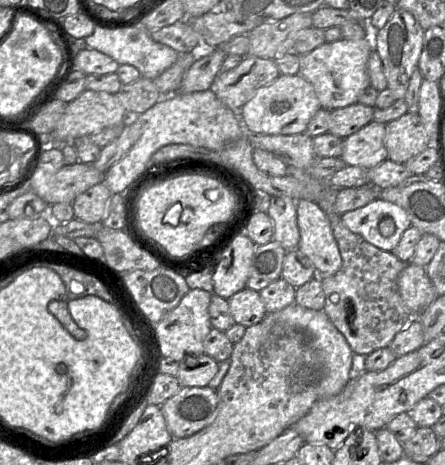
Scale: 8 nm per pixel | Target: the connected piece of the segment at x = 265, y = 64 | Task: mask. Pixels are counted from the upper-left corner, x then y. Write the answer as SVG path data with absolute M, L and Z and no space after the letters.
M245 56L237 67L220 72L210 89L225 106L238 112L257 89L272 83L279 75L275 60Z

